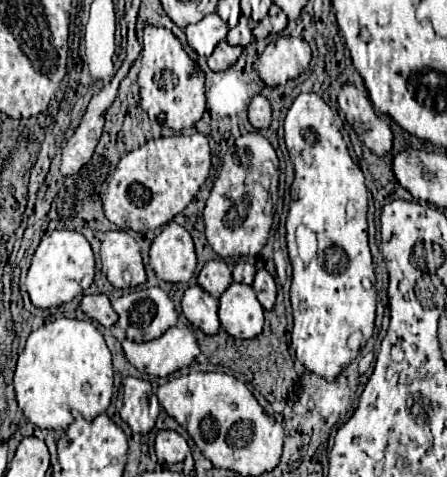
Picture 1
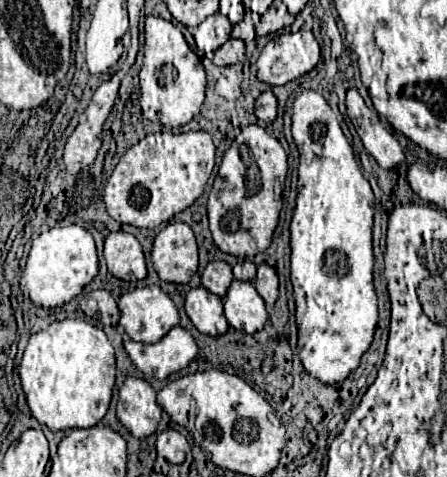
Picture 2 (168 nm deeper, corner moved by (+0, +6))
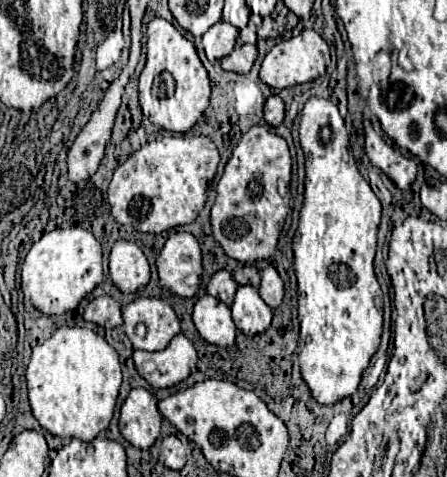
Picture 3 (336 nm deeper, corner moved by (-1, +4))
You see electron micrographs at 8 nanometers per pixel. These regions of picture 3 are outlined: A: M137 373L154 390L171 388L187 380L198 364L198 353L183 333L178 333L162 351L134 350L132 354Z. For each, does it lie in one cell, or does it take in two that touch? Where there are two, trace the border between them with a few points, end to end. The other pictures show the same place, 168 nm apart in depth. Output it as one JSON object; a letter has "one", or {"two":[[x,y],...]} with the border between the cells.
{"A":"one"}

